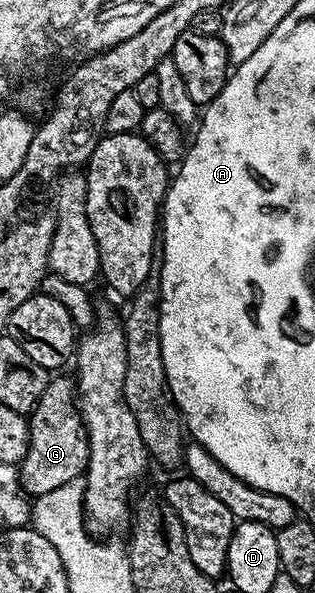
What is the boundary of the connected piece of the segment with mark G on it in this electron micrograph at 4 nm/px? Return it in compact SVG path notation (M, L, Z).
M56 375L49 380L46 391L42 391L42 399L28 417L28 450L18 472L21 487L33 498L46 495L46 491L54 491L54 487L62 487L62 483L70 483L70 479L81 476L88 467L88 433L80 417L76 382L71 376L60 376L64 375Z

